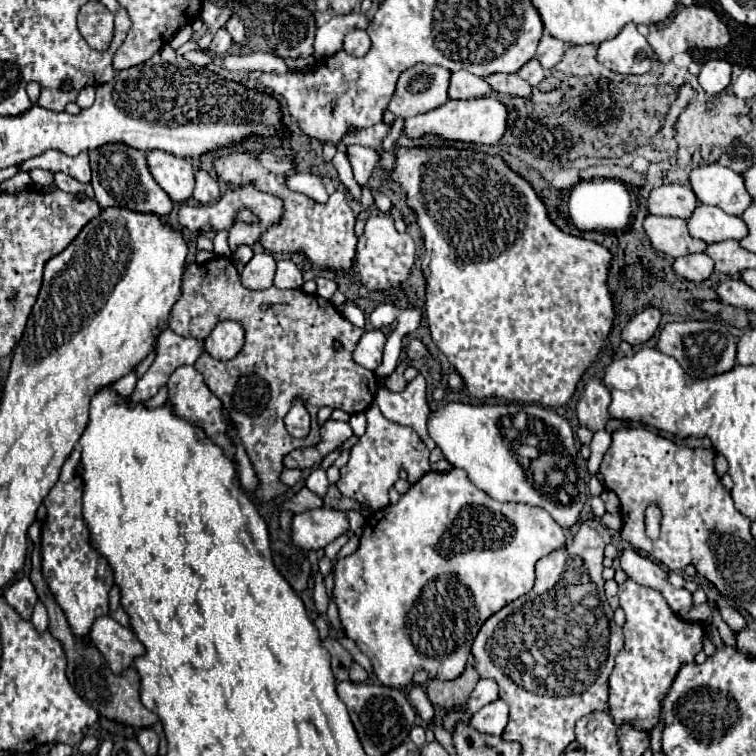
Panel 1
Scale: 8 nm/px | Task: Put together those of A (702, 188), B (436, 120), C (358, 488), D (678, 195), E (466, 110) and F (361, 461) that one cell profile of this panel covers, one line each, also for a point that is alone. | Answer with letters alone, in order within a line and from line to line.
A
B E
C F
D

